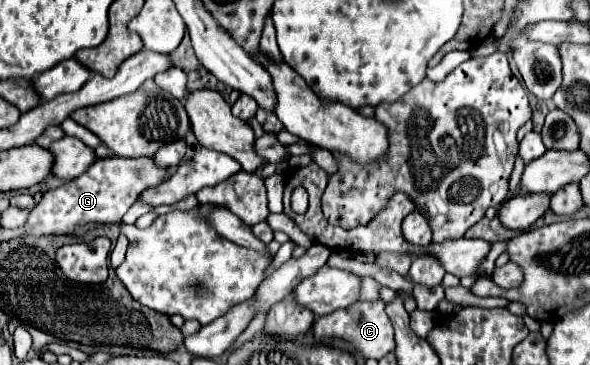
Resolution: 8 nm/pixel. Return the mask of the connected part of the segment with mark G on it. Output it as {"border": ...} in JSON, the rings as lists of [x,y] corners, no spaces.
{"border":[[[106,158],[96,160],[82,176],[62,184],[56,190],[44,192],[42,200],[28,216],[26,228],[32,236],[71,235],[75,227],[87,223],[121,223],[128,208],[136,202],[138,194],[146,188],[164,182],[166,170],[154,166],[152,158]]]}

